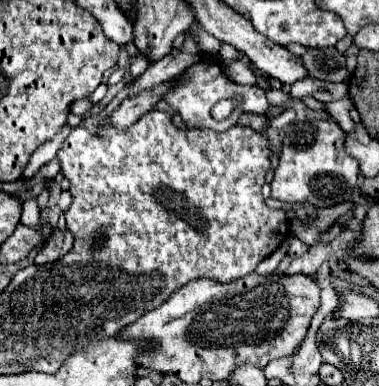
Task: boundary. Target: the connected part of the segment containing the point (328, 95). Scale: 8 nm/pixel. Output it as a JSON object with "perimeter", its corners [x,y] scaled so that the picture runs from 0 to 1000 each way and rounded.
{"perimeter":[[[797,205],[792,215],[776,215],[770,220],[770,236],[765,246],[776,256],[792,256],[792,251],[828,251],[850,267],[876,267],[876,262],[892,262],[902,251],[918,246],[918,220],[913,215],[871,215],[871,210],[839,210],[839,205]]]}

